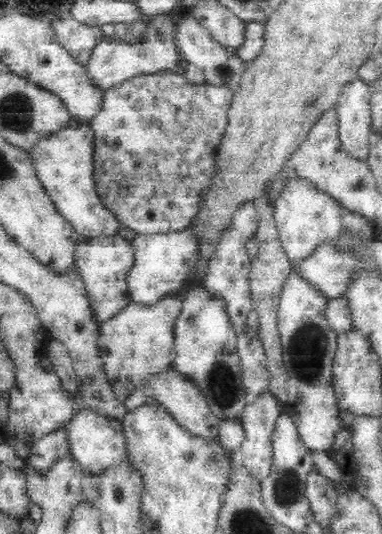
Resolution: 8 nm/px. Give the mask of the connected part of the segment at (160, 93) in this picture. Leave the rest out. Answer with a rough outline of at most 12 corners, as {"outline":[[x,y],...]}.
{"outline":[[135,73],[87,119],[101,206],[135,234],[197,213],[228,85]]}

